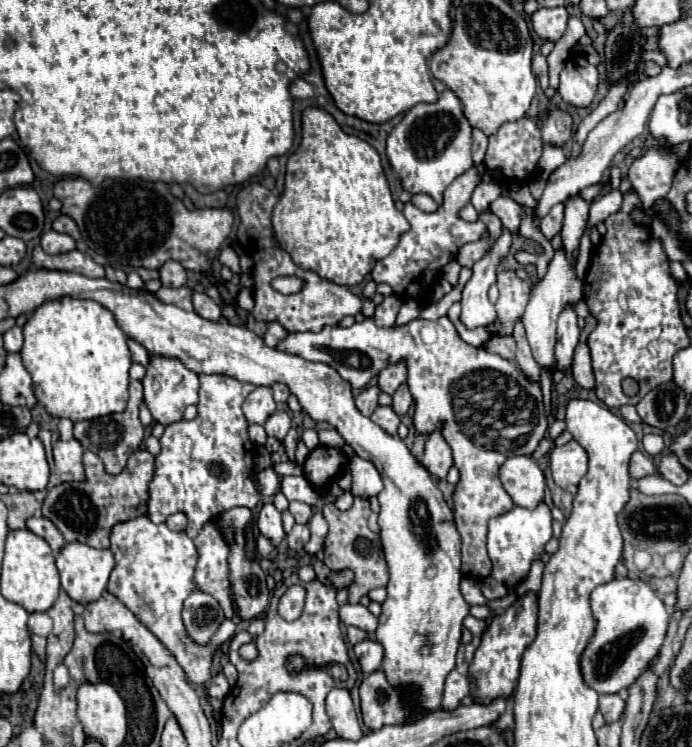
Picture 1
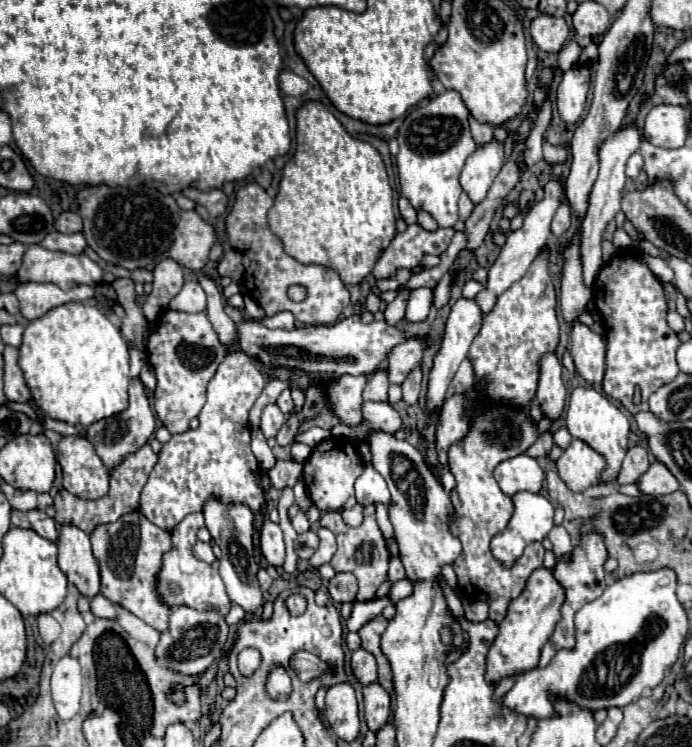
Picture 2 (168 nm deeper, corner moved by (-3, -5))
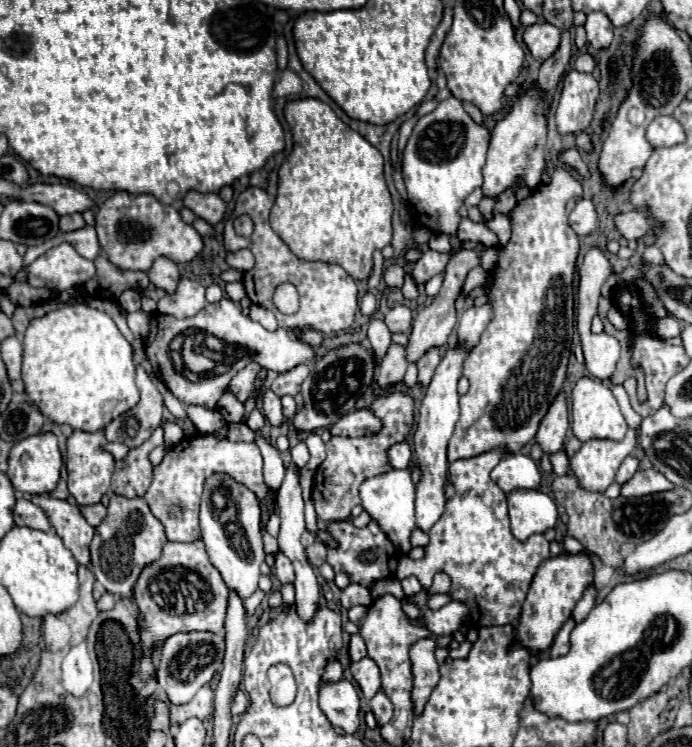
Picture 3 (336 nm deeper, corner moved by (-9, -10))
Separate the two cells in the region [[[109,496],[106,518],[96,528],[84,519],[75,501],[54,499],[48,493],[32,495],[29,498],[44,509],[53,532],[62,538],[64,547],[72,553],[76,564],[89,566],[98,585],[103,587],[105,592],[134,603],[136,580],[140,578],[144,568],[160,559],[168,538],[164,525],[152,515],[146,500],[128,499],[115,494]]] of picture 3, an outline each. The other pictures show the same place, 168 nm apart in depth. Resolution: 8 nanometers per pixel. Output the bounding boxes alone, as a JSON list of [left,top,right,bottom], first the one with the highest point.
[[29,493,95,566],[89,494,167,599]]

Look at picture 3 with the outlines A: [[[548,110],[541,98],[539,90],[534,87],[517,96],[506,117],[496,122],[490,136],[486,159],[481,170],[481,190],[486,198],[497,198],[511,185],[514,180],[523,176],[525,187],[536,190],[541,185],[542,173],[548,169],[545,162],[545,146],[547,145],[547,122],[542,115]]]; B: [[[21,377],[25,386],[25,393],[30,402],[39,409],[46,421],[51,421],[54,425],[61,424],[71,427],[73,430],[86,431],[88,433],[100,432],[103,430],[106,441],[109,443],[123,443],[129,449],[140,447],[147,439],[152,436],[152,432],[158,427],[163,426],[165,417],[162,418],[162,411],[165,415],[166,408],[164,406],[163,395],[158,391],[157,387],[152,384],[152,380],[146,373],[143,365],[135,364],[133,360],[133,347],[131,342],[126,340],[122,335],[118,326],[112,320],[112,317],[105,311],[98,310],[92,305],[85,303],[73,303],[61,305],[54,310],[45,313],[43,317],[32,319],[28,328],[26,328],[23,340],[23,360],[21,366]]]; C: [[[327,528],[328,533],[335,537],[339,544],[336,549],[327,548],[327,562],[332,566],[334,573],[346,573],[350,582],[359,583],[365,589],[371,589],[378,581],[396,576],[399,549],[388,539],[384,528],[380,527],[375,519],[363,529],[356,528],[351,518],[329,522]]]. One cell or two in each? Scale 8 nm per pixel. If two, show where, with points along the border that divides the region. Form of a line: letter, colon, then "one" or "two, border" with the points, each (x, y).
A: one
B: two, border (136, 365), (134, 367), (134, 381), (138, 389), (137, 403), (116, 416), (102, 429)
C: one

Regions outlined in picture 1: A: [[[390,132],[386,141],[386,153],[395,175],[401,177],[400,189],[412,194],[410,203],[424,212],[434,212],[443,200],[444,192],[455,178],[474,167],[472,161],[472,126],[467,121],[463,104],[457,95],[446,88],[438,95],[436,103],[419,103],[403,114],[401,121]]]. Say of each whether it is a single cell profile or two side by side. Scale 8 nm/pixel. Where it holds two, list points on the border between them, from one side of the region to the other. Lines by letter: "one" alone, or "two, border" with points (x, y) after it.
A: two, border (412, 194), (428, 194), (438, 203)

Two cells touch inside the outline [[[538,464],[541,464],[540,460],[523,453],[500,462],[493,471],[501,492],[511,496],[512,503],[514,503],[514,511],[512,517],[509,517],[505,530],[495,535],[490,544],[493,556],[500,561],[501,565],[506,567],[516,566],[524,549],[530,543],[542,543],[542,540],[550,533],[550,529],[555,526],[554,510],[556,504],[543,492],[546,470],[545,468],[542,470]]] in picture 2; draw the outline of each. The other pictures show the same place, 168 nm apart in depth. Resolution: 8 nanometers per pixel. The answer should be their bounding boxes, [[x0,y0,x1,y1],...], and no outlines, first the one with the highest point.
[[493,453,546,496],[490,491,556,567]]

